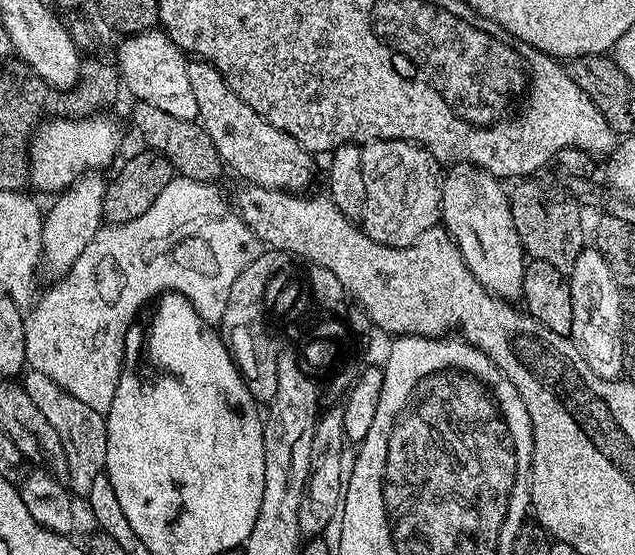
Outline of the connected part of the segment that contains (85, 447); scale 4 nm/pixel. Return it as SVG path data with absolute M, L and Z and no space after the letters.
M31 370L22 377L21 383L25 394L33 398L37 410L45 414L49 426L57 430L57 438L61 438L61 446L65 446L70 491L76 497L85 498L89 490L93 490L93 481L97 478L97 474L104 472L107 467L107 421L104 413L93 410L93 406L85 406L85 402L77 402L77 398L61 390L61 386L57 386L57 382L49 378L49 374Z

